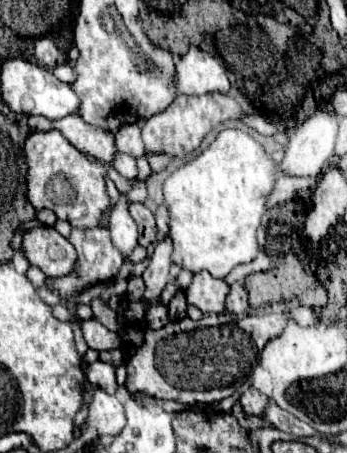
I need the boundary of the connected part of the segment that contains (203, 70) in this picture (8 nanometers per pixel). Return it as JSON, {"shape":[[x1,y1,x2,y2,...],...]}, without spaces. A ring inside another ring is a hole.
{"shape":[[191,47,177,63,173,79,177,93,181,95,203,95,203,93,229,93,231,83,227,69,213,55]]}

